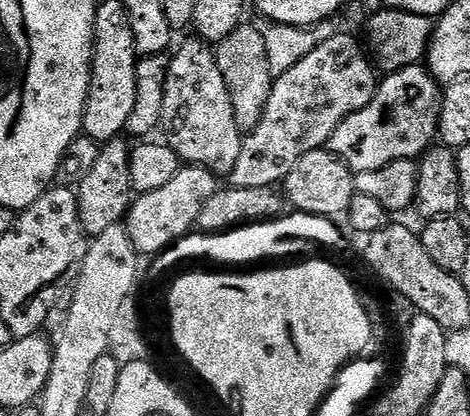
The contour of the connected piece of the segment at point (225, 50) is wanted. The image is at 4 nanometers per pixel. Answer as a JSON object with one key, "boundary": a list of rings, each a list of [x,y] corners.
{"boundary":[[[242,25],[235,29],[235,33],[228,35],[216,44],[215,54],[217,64],[227,81],[227,87],[233,97],[236,109],[237,124],[242,132],[254,131],[265,115],[265,108],[269,105],[269,98],[273,93],[275,72],[269,64],[267,55],[267,41],[263,41],[260,26]]]}

